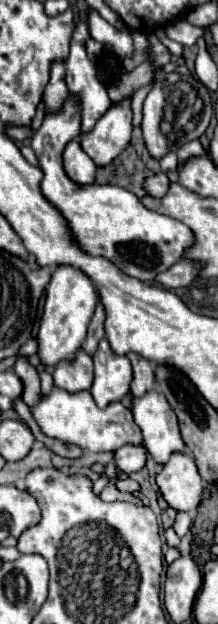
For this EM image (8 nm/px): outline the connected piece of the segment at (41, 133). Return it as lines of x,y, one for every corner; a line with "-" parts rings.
67,96
67,100
63,102
61,110
57,112
45,112
43,124
41,128
33,134
31,138
31,148
35,150
35,156
39,160
39,168
43,172
43,180
41,180
41,194
59,210
59,214
65,218
65,222
69,224
69,230
77,242
77,246
87,252
89,256
103,256
107,260
111,260
123,274
127,276
135,276
137,280
141,280
143,284
155,284
155,276
159,272
165,272
167,268
171,268
173,264
177,264
185,252
185,248
189,248
189,244
193,244
193,232
189,232
189,228
179,222
173,220
169,216
157,214
153,210
147,210
141,200
131,194
129,190
121,188
121,186
113,186
113,184
93,184
89,188
81,188
79,184
73,184
73,180
69,180
69,176
65,176
63,170
63,150
65,146
77,138
81,134
81,106
79,106
79,98
77,96

